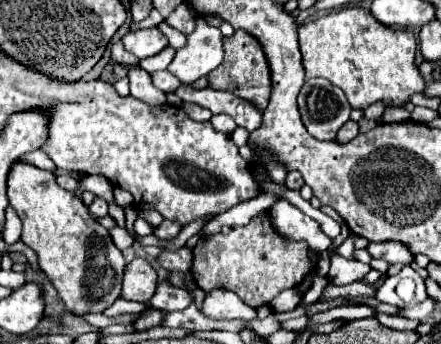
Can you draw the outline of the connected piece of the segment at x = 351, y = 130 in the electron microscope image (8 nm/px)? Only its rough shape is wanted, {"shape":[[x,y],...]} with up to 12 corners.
{"shape":[[349,121],[339,129],[335,141],[349,143],[357,133],[359,125]]}

